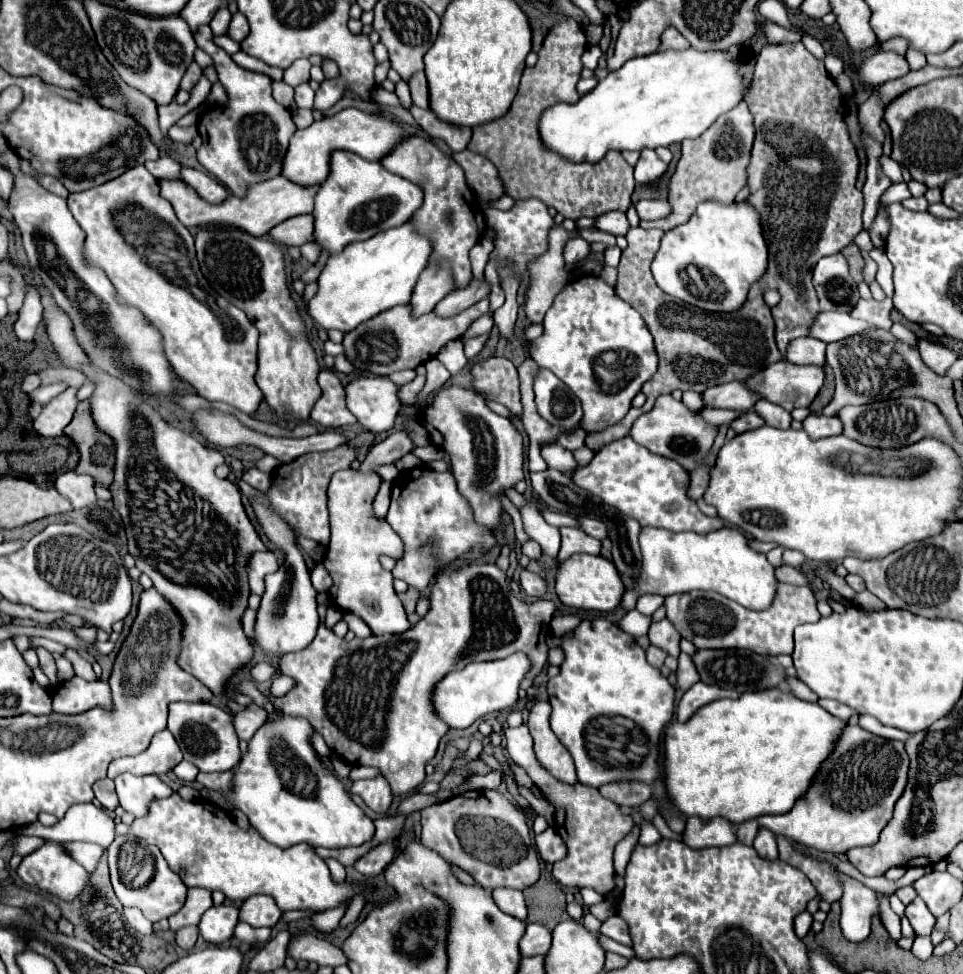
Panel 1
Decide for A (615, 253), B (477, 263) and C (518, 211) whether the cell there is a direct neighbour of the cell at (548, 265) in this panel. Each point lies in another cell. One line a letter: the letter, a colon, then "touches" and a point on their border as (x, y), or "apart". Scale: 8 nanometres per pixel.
A: apart
B: apart
C: touches (544, 251)

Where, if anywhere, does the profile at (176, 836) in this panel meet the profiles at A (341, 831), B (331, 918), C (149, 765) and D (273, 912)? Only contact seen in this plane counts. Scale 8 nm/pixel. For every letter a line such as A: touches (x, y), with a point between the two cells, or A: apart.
A: touches (279, 845)
B: touches (332, 907)
C: apart
D: touches (267, 895)

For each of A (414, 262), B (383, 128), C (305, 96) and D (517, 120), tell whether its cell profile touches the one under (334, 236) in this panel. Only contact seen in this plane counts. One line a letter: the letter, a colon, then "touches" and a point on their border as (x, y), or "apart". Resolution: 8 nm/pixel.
A: touches (369, 237)
B: touches (349, 151)
C: apart
D: apart

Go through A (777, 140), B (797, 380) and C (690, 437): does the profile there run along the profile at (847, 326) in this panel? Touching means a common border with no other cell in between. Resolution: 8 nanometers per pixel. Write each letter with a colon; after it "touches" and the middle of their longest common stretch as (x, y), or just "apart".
A: touches (812, 323)
B: apart
C: apart

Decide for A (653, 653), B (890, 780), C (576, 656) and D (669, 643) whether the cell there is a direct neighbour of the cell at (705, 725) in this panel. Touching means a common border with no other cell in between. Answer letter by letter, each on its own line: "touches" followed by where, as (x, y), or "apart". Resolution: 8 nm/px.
A: apart
B: touches (811, 782)
C: touches (668, 725)
D: apart

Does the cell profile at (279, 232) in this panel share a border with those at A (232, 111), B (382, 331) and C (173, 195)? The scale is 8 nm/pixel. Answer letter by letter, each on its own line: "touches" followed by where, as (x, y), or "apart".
A: apart
B: apart
C: touches (286, 219)

